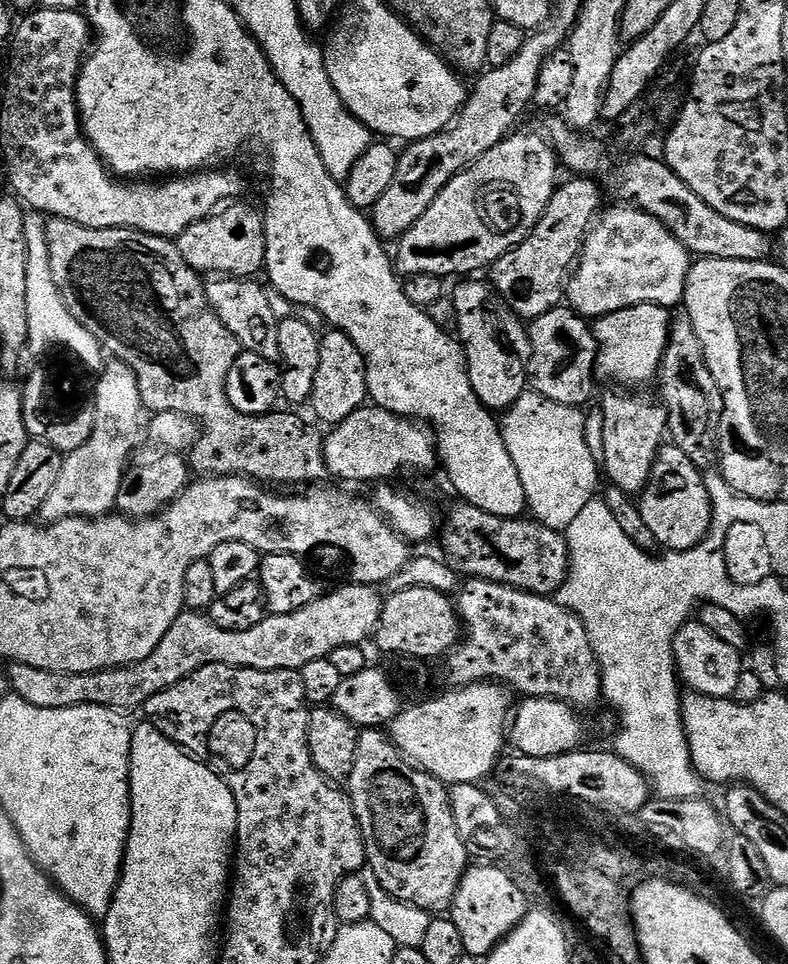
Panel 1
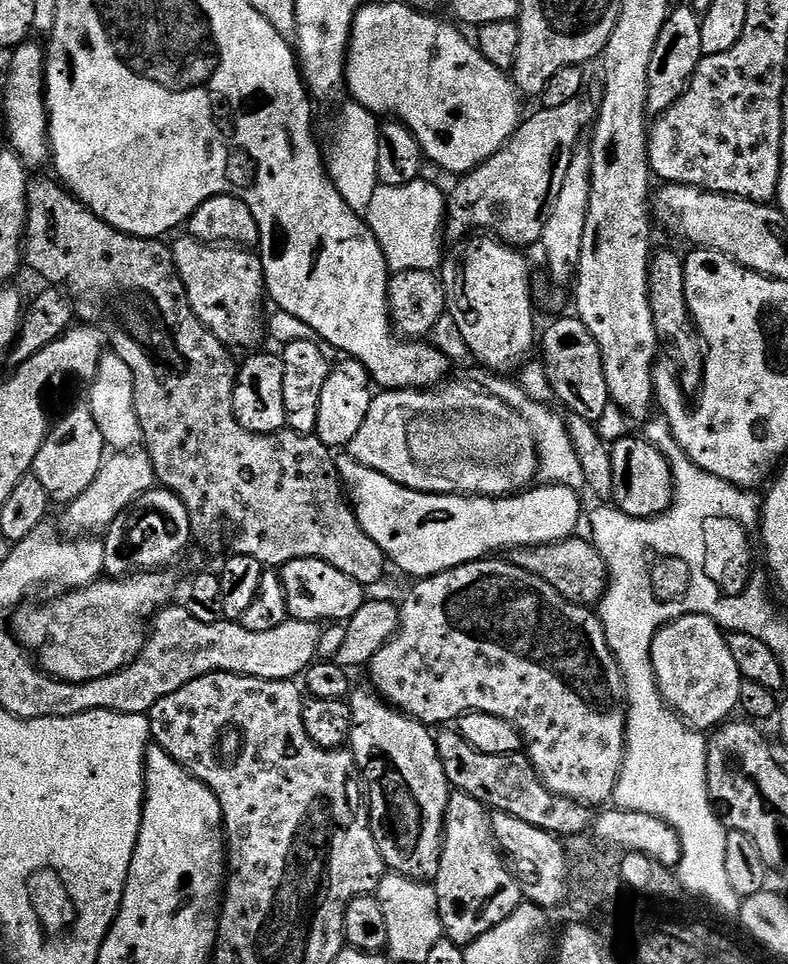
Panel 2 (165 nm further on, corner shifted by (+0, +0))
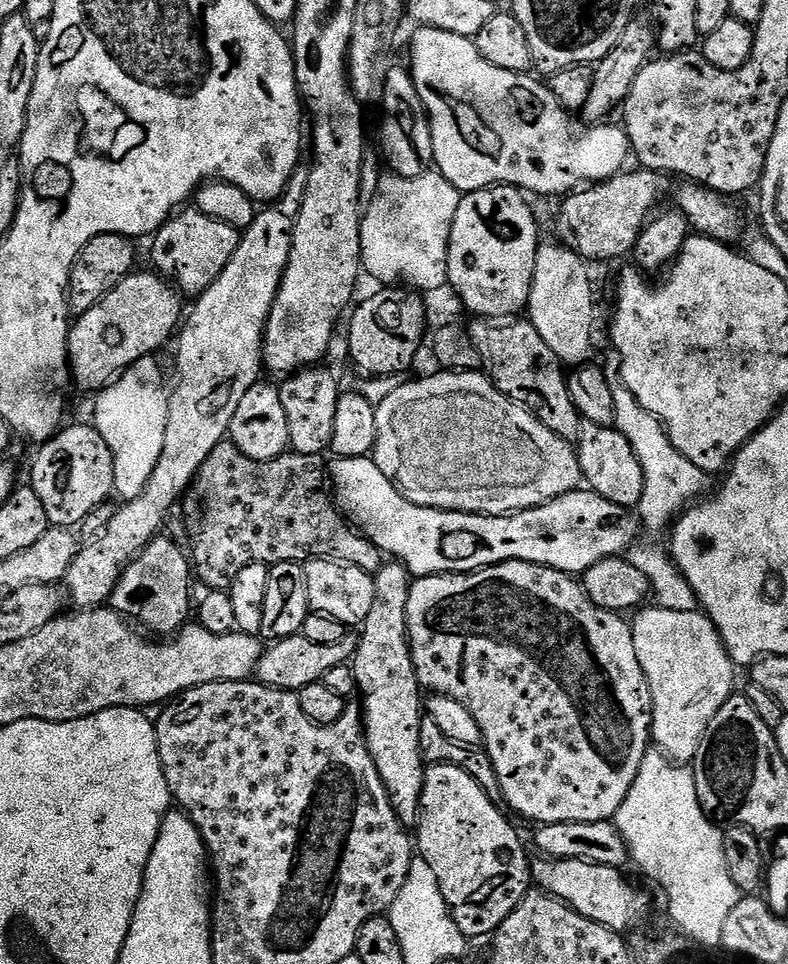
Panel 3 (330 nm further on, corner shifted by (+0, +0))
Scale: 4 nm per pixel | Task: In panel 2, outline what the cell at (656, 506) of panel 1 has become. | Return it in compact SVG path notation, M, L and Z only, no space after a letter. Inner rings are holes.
M624 434L617 440L620 441L611 445L614 468L612 500L615 507L634 518L662 515L672 505L672 468L667 458L646 438L635 440L632 434Z

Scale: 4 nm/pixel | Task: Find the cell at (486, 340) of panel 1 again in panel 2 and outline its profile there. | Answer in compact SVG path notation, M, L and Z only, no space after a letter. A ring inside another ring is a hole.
M468 238L453 248L456 249L443 257L442 267L438 272L444 284L446 315L458 322L458 327L466 338L468 355L479 367L487 368L491 373L515 373L529 359L528 351L531 350L532 343L535 340L537 343L538 340L536 320L532 317L534 276L533 273L528 273L528 260L524 257L527 255L495 238Z

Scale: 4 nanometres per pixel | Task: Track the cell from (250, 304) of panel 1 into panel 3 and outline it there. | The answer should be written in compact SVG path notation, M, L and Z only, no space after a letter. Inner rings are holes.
M194 206L185 207L173 214L151 237L151 267L185 297L201 296L218 278L218 274L226 270L226 262L230 262L234 250L238 250L240 234L239 228L226 226L226 222L218 222L218 218L202 214Z

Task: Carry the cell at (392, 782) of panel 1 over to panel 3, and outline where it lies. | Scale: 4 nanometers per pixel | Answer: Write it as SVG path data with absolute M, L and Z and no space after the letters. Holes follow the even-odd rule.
M399 562L381 563L374 575L374 603L359 629L356 652L350 663L356 679L356 691L361 697L364 695L364 737L374 758L374 766L378 766L378 774L386 786L396 817L401 824L412 826L420 814L426 767L418 742L422 689L408 645L406 622L406 602L410 598L413 577Z

